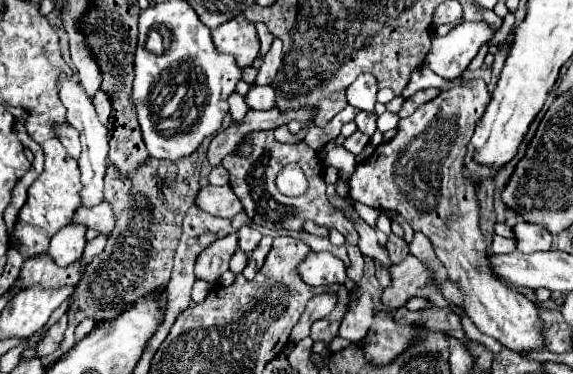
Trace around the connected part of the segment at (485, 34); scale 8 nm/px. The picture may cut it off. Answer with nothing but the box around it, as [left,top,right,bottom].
[426,21,496,81]

